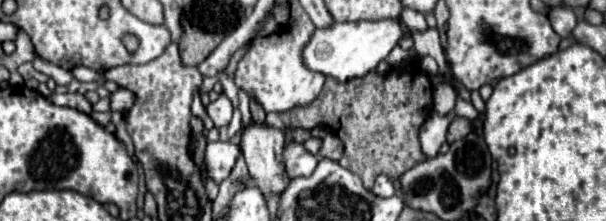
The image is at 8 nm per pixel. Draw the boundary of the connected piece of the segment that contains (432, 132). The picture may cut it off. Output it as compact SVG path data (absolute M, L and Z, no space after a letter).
M430 114L430 118L424 122L420 130L420 144L426 156L434 156L440 152L440 146L446 142L446 130L450 126L450 120L452 114L448 114L446 118L438 114Z

